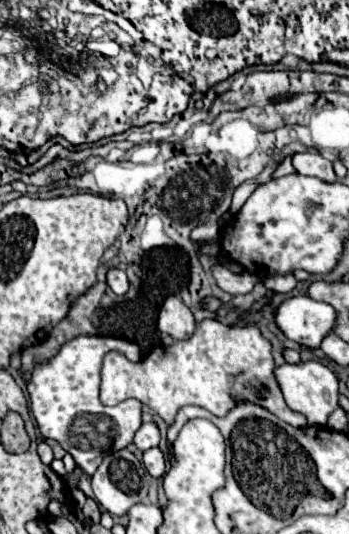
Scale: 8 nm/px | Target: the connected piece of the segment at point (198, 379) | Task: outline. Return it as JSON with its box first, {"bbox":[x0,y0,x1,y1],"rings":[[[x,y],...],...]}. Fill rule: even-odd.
{"bbox":[100,319,306,429],"rings":[[[204,319],[190,339],[176,341],[170,347],[156,347],[140,363],[130,363],[116,351],[106,355],[102,365],[100,399],[104,405],[138,399],[142,405],[156,411],[166,423],[172,423],[178,409],[186,405],[200,405],[212,415],[224,417],[244,395],[244,401],[256,403],[288,425],[304,429],[306,419],[286,407],[274,369],[272,345],[254,325],[228,327],[218,319]]]}

